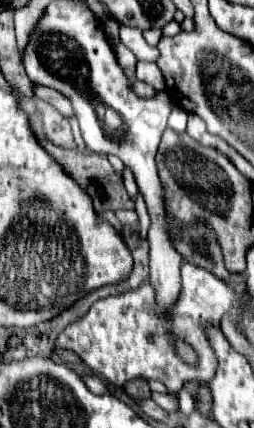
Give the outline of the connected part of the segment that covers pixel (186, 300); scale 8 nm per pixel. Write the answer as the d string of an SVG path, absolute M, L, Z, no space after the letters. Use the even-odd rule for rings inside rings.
M186 261L180 265L180 275L180 297L166 311L160 311L152 285L142 283L134 291L96 301L84 317L70 323L56 337L54 349L68 349L76 353L86 367L116 387L142 377L146 381L162 381L168 391L178 393L184 381L210 381L216 371L216 357L210 349L210 343L204 339L202 327L208 321L218 323L224 313L238 315L236 293L210 271ZM176 339L192 343L192 349L198 355L196 365L187 365L176 355Z

